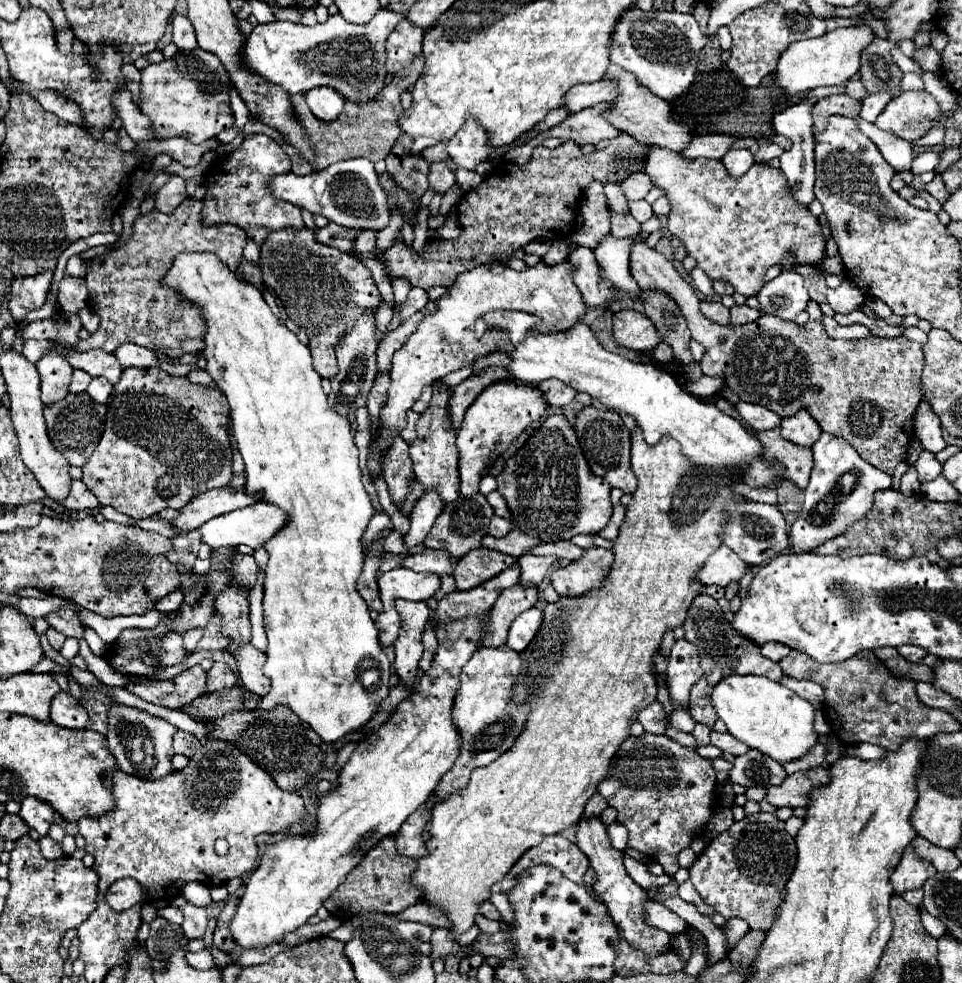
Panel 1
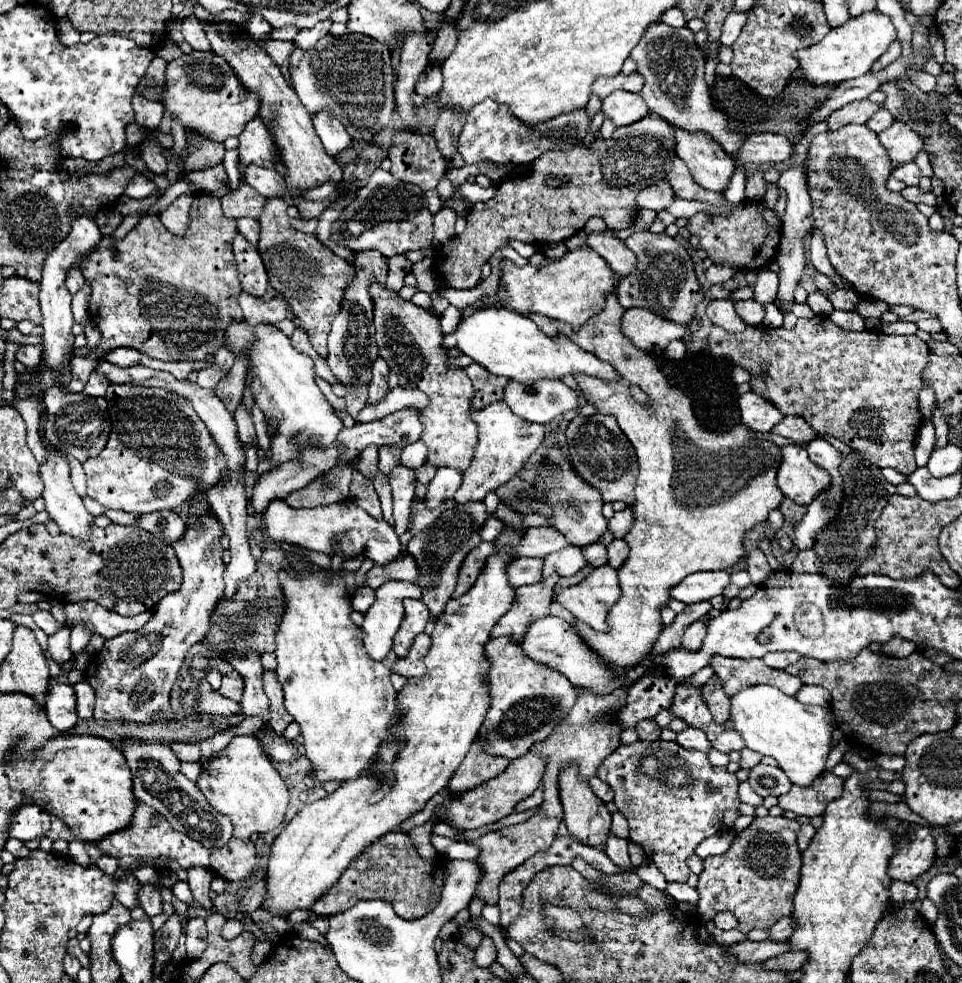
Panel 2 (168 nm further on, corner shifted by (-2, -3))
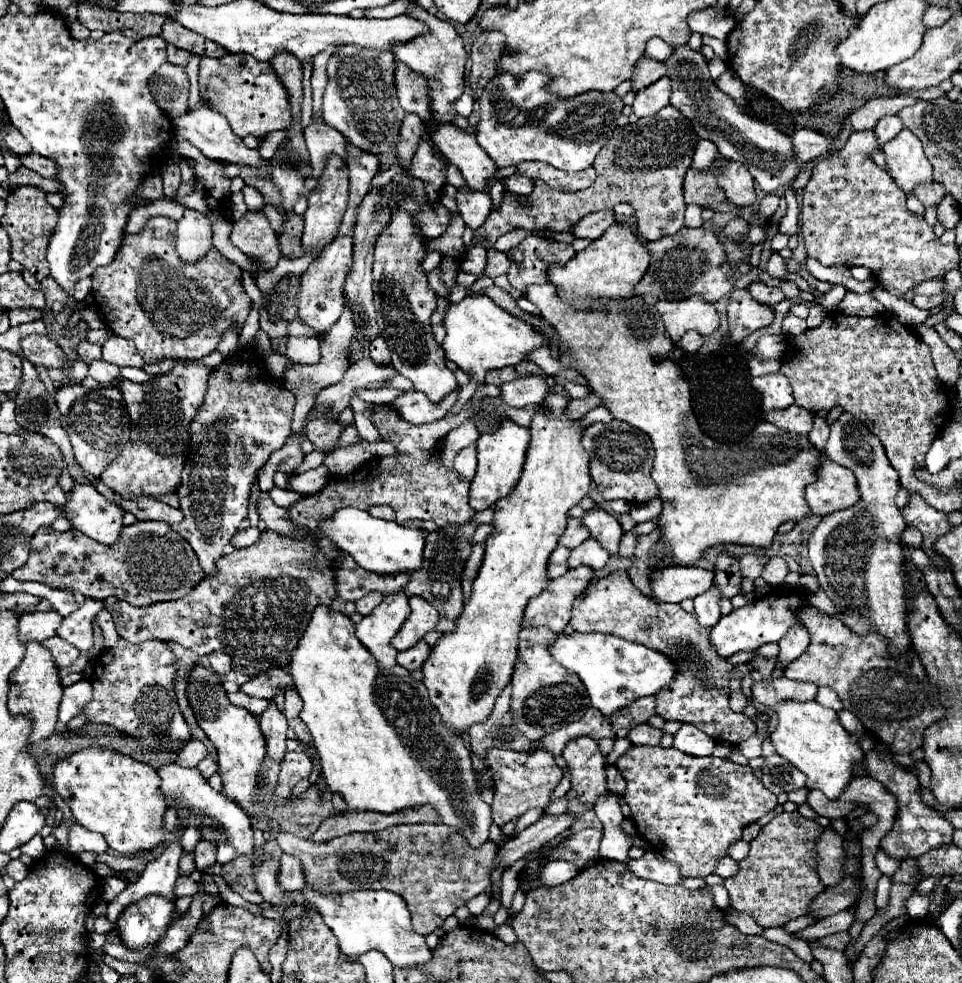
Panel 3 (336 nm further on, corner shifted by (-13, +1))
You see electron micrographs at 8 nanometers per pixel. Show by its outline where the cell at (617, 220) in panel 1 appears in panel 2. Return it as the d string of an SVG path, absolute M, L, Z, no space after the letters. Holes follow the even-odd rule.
M635 233L631 235L625 245L635 251L637 267L631 275L625 275L617 285L617 299L619 303L629 307L645 307L665 319L671 319L681 325L689 325L697 305L705 299L705 291L695 275L693 259L677 239L669 237L667 233Z

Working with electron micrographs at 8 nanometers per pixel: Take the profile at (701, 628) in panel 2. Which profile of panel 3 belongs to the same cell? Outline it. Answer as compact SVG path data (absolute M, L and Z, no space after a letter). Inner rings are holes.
M712 585L712 589L708 589L708 593L702 593L700 597L694 599L694 611L698 617L698 623L702 627L714 627L716 621L720 619L720 593L718 589Z

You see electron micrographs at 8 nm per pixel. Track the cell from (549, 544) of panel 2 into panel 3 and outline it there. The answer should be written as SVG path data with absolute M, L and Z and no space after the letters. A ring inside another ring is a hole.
M568 519L568 525L566 525L562 537L558 539L558 545L574 549L574 547L578 547L588 537L590 537L590 533L588 533L588 529L584 529L580 519Z

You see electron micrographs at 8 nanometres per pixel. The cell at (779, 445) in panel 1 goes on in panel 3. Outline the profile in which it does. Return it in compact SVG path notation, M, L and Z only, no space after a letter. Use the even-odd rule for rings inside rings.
M822 455L816 465L816 481L806 487L806 503L810 511L816 515L828 515L856 503L856 497L854 473Z

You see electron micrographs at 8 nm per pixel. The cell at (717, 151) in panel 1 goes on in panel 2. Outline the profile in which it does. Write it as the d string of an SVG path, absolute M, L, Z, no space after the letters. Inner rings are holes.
M759 133L759 135L751 135L739 157L737 157L737 165L745 165L745 163L757 163L757 165L777 165L777 163L785 163L793 157L793 143L785 137L785 135L773 135L773 133Z

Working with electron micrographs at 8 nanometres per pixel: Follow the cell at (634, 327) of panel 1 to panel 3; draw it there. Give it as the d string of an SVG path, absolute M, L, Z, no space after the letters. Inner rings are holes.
M690 297L686 301L678 301L678 303L658 301L656 309L662 315L668 337L674 343L686 331L696 331L700 335L712 335L720 323L714 305L700 301L700 297Z

